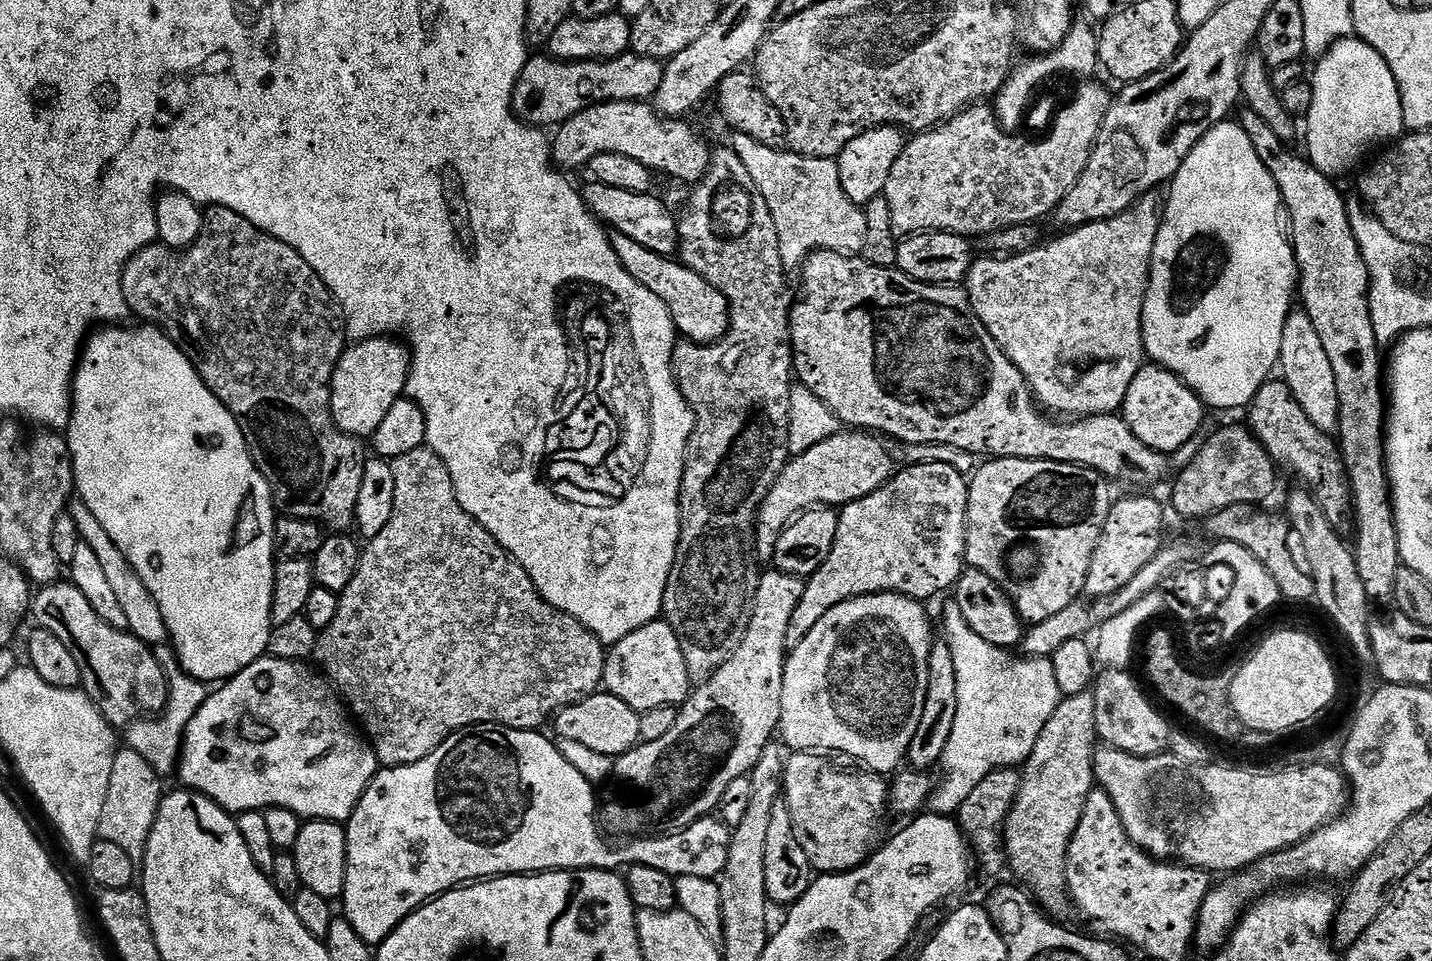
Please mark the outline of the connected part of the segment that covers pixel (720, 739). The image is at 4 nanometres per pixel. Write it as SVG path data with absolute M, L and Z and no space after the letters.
M765 571L760 577L750 626L746 630L746 638L742 638L742 646L738 646L732 657L689 695L679 709L673 728L663 738L658 738L658 742L641 742L626 754L615 757L616 789L605 804L603 801L598 812L603 827L609 833L621 832L624 838L647 838L680 832L696 820L711 817L719 809L722 794L726 794L730 782L751 773L758 758L762 758L762 750L773 743L780 726L784 662L790 651L786 646L786 630L794 609L798 602L802 602L804 585L805 581L799 576Z

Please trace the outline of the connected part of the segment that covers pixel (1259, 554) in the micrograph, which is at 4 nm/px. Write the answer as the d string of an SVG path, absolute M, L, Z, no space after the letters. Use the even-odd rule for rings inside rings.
M1239 504L1230 506L1226 510L1218 510L1213 516L1207 517L1203 521L1202 527L1213 537L1213 541L1219 542L1229 540L1238 542L1238 546L1246 546L1262 566L1278 582L1278 590L1285 601L1293 600L1300 604L1303 600L1311 601L1316 594L1316 587L1312 577L1305 565L1292 553L1292 548L1288 545L1290 540L1290 525L1283 515L1275 516L1272 512L1263 512L1263 507L1254 504ZM1300 563L1300 564L1299 564Z

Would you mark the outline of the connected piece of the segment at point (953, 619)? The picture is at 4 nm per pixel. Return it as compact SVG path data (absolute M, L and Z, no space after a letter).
M948 602L944 608L942 638L950 646L950 654L954 654L954 674L958 674L958 714L954 714L950 742L946 742L944 751L944 781L935 785L930 808L935 815L951 817L959 813L962 802L966 802L966 797L982 778L986 778L986 774L999 768L1016 768L1030 758L1038 734L1042 734L1042 726L1050 722L1050 714L1058 710L1062 697L1051 659L1034 656L1015 660L1011 651L986 642L986 638L978 638L978 634L966 626L966 618L962 618L962 610L958 610L954 602Z

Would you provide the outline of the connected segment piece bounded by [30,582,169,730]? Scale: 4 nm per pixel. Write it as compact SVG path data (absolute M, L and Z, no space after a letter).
M71 582L43 585L32 597L30 616L37 620L35 623L39 627L54 634L54 638L59 638L66 650L70 650L70 654L74 654L78 670L82 670L82 691L94 701L102 719L112 725L113 729L124 730L141 718L152 718L164 711L168 700L169 673L152 653L155 651L131 632L110 626L110 622L102 622L102 618L94 614L94 606L86 602L82 590L78 590Z

